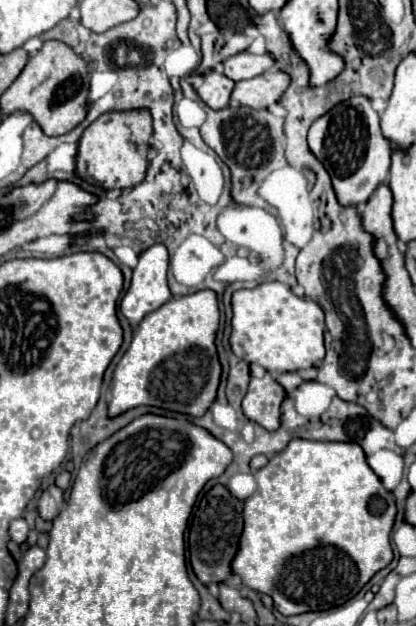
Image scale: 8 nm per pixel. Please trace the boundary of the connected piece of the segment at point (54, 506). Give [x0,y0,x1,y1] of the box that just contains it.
[38,484,64,520]

